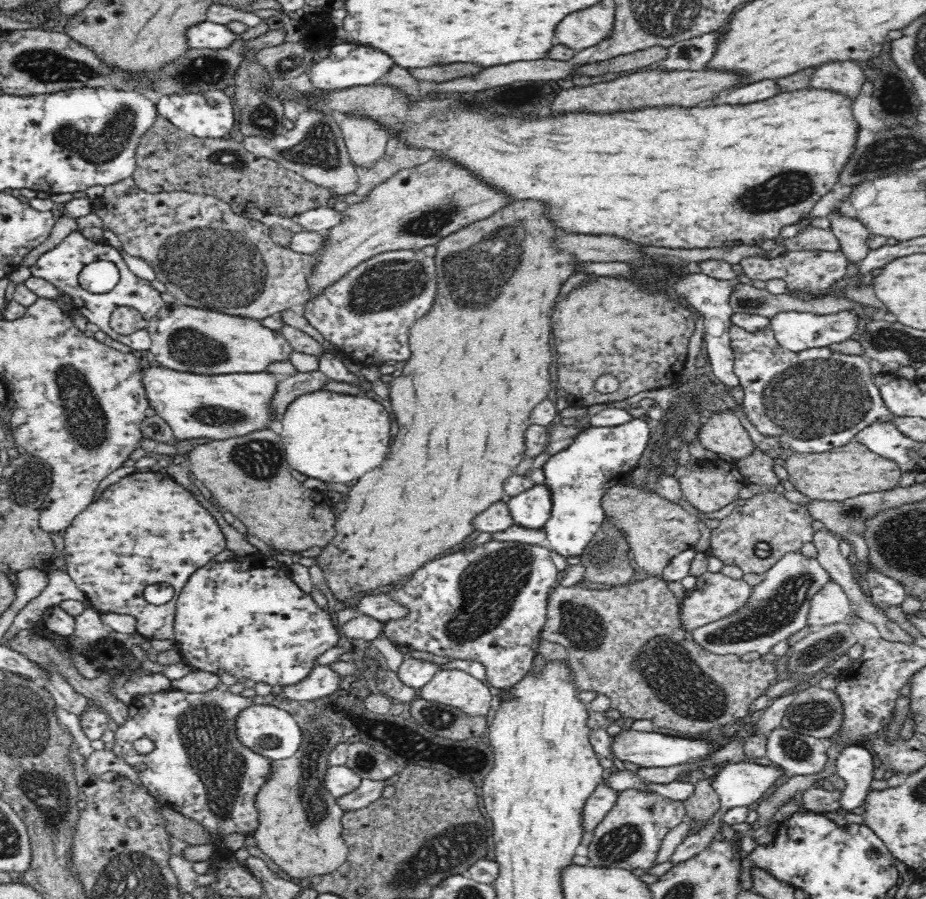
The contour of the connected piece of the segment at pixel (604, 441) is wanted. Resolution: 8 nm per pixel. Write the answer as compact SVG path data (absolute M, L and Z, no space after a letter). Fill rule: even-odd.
M631 418L620 426L582 427L573 441L543 466L544 486L551 496L551 515L543 529L549 548L567 557L582 554L605 521L601 500L611 486L625 485L650 440L649 421Z

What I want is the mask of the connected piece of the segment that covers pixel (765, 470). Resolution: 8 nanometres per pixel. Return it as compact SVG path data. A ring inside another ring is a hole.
M754 446L752 452L738 460L735 466L740 470L742 477L754 485L778 485L772 471L772 458L759 447Z

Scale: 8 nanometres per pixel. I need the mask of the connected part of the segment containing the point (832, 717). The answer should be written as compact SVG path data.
M820 686L808 688L800 692L794 702L788 706L780 728L826 740L834 731L838 731L838 726L842 724L842 705L839 700L834 690L822 692Z

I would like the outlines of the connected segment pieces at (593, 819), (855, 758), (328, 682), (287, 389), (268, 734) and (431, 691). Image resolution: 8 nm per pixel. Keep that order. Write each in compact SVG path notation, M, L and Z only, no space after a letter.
M601 783L586 799L582 809L582 831L593 832L614 806L617 792Z
M860 745L845 747L836 760L837 773L844 779L845 788L838 798L844 810L862 806L870 782L874 780L874 756Z
M317 665L310 672L310 677L295 686L284 687L288 700L299 700L307 703L333 694L340 689L343 677L331 665Z
M316 370L316 372L300 372L279 382L269 402L269 410L273 418L280 419L288 404L295 398L320 389L328 379L322 371Z
M248 706L238 714L234 725L240 745L271 761L294 756L302 742L300 724L286 710L274 706Z
M439 670L421 691L421 698L460 709L466 717L486 717L491 709L490 690L463 670Z

